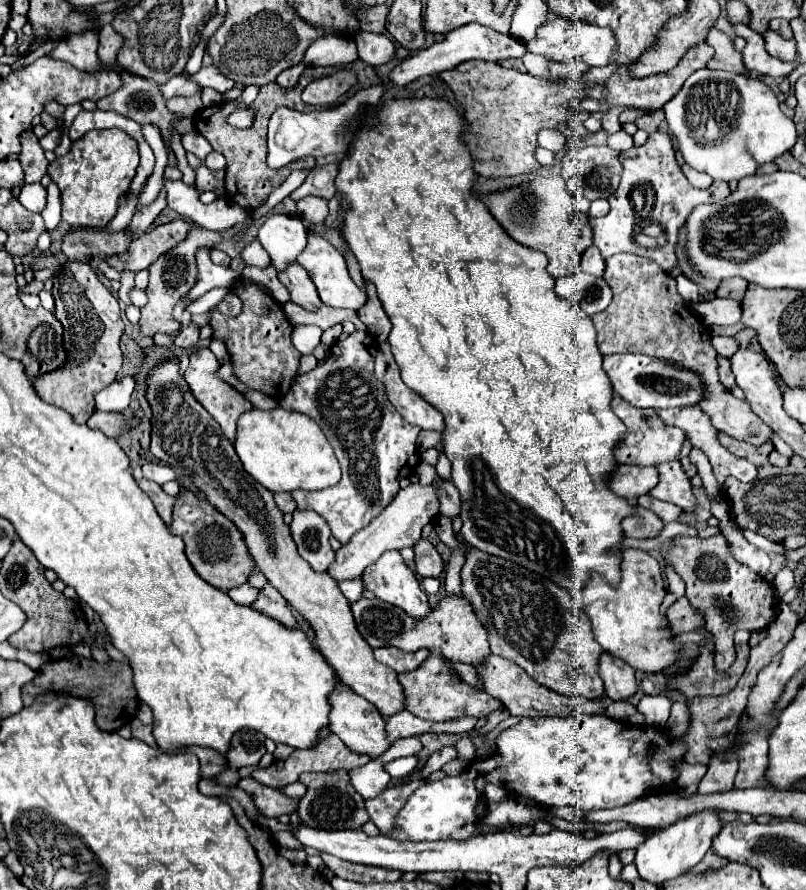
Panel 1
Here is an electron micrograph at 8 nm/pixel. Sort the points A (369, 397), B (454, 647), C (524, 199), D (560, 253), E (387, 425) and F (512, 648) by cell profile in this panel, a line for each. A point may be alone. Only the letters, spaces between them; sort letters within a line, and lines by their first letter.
A E
B
C D
F

